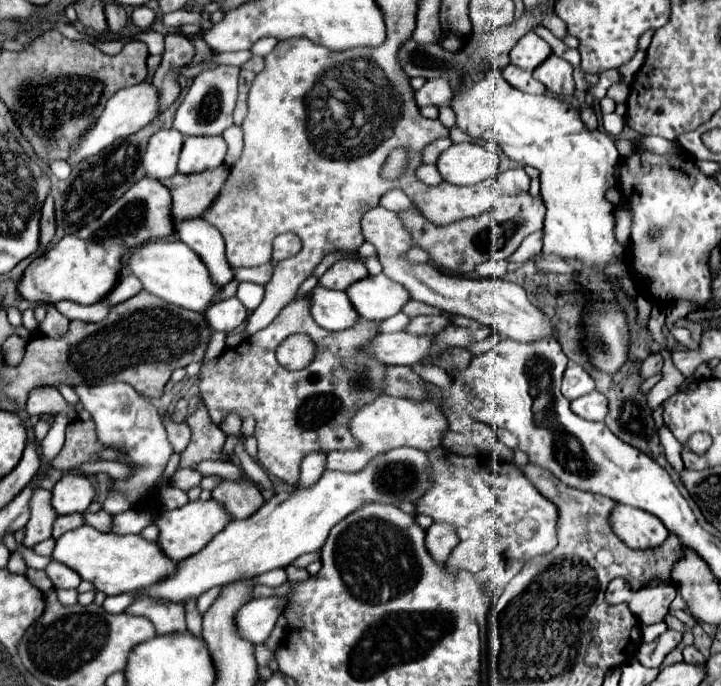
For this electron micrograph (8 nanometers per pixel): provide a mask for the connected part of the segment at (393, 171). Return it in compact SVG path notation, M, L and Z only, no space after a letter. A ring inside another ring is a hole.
M396 149L396 151L392 151L392 155L388 157L388 161L386 161L384 169L382 169L382 175L384 175L386 179L396 179L396 177L402 175L404 167L406 167L406 151L404 151L404 149Z

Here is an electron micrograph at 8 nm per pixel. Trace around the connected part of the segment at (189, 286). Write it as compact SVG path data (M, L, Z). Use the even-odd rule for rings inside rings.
M146 241L130 251L126 267L140 279L144 291L190 311L206 311L208 303L220 291L220 287L212 285L200 257L182 241Z

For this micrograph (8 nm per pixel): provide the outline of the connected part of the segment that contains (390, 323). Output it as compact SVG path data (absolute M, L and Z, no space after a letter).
M396 313L394 317L390 317L390 319L384 319L384 321L380 321L380 331L382 333L392 333L392 331L404 331L406 327L408 327L408 321L410 321L410 317L406 315L406 313Z

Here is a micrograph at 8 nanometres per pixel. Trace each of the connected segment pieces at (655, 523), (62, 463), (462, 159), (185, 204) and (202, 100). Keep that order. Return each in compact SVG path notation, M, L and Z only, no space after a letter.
M628 505L614 507L610 521L614 533L632 549L656 549L670 535L656 515Z
M76 419L66 429L66 443L62 451L52 461L52 467L60 471L78 469L82 463L94 461L94 453L100 453L104 445L100 445L96 437L96 425L92 420Z
M458 143L450 145L436 163L440 175L448 183L456 185L474 185L482 179L496 175L498 155L488 153L482 145L476 143Z
M220 165L202 173L176 173L172 179L160 181L172 193L172 219L180 223L200 217L200 213L204 213L218 195L228 173L228 167Z
M216 65L212 69L200 71L176 111L174 129L184 135L222 135L222 131L232 125L232 111L238 93L238 73L240 67L234 65Z

